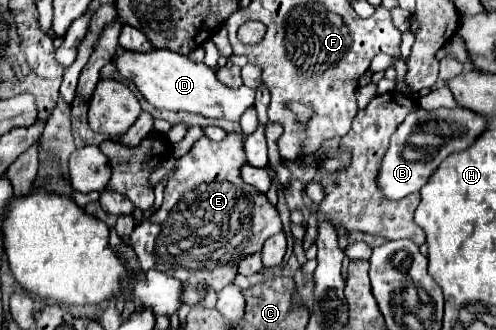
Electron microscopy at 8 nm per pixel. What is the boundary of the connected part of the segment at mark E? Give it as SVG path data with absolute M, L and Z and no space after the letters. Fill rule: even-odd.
M229 132L225 140L213 142L207 136L199 138L193 148L181 158L179 168L165 186L165 198L159 210L155 210L141 226L137 226L129 238L131 248L135 250L141 270L161 270L177 280L185 280L185 302L193 306L197 302L197 284L205 280L213 290L223 290L233 284L239 268L239 260L249 254L255 254L263 248L263 242L281 232L281 216L277 208L267 200L265 194L259 194L255 186L243 182L239 168L245 162L241 158L241 136Z

